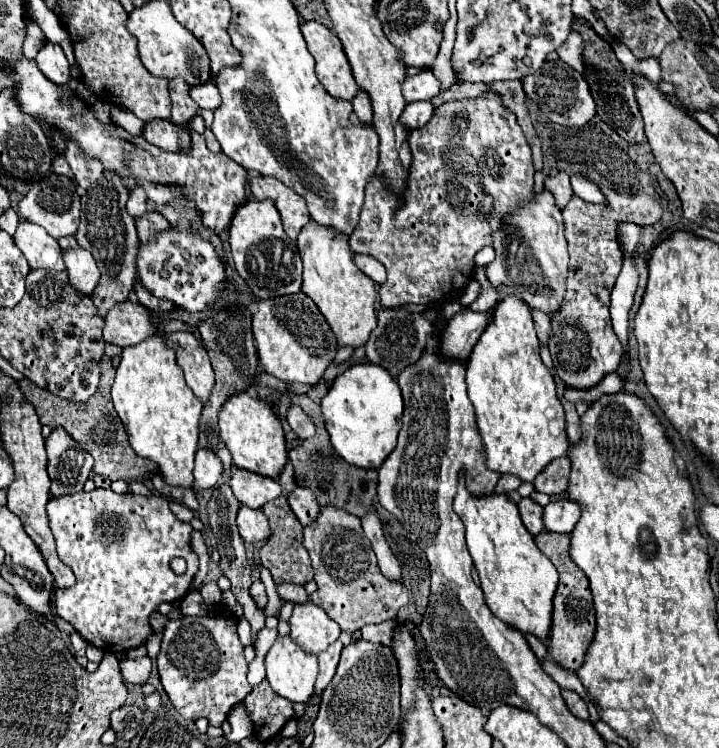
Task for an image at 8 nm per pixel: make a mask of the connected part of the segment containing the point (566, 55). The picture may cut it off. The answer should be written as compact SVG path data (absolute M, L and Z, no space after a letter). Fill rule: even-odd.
M571 31L567 41L557 49L561 61L565 61L567 65L571 65L575 71L583 73L585 65L583 65L583 59L581 59L581 51L585 47L585 39L577 33L577 31Z

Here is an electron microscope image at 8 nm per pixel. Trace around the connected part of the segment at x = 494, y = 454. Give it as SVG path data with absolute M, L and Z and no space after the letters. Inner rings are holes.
M505 295L495 303L493 317L469 357L467 387L479 433L487 447L489 469L513 473L521 481L533 481L547 463L567 453L565 413L555 393L557 385L539 357L531 307L519 297Z

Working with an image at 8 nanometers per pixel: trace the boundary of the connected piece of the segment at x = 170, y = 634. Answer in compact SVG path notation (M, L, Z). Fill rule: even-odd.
M224 607L221 615L223 617L183 617L169 621L157 657L163 689L177 713L187 721L207 717L213 727L221 727L233 705L241 703L251 691L243 645L237 637L237 619Z

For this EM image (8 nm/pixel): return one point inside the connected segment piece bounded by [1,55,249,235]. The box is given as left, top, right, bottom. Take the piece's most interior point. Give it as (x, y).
(216, 184)

